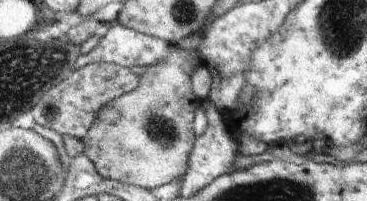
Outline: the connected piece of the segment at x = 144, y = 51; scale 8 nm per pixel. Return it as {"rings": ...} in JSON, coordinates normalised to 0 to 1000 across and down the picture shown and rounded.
{"rings":[[[330,119],[308,124],[292,174],[248,244],[237,274],[221,274],[204,333],[237,313],[308,313],[330,333],[373,323],[428,323],[460,264],[463,214],[384,159],[346,144]]]}

